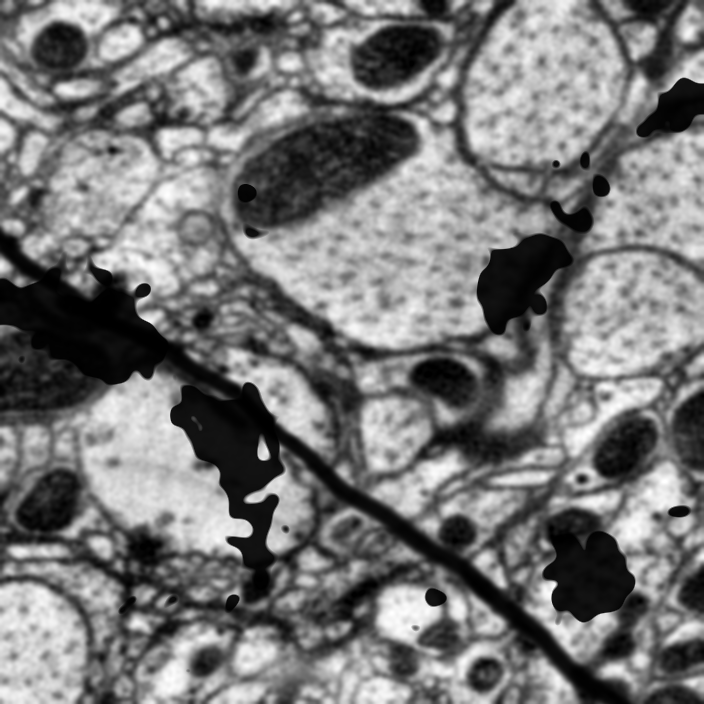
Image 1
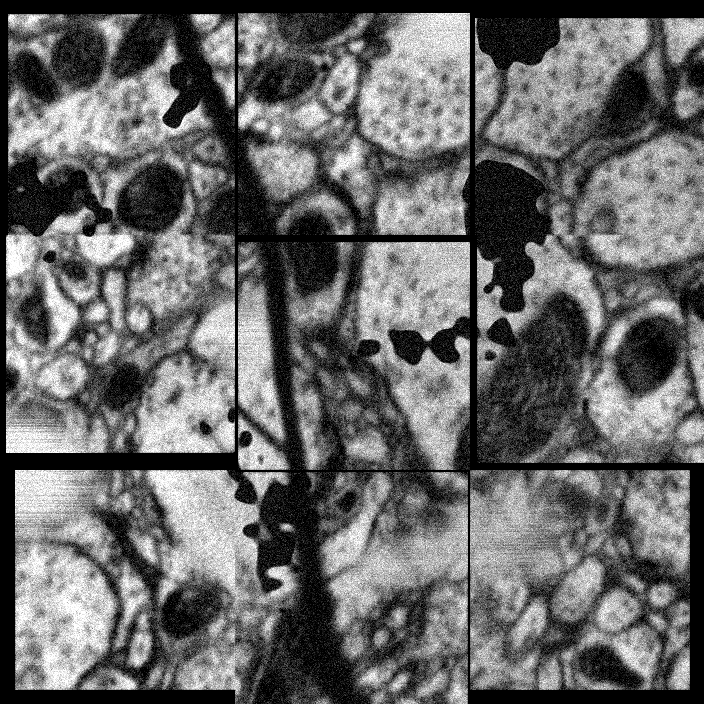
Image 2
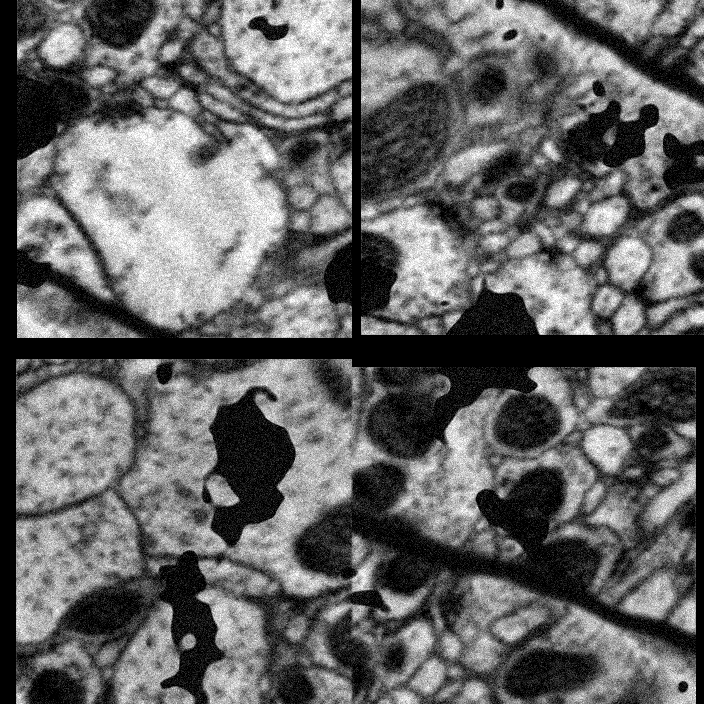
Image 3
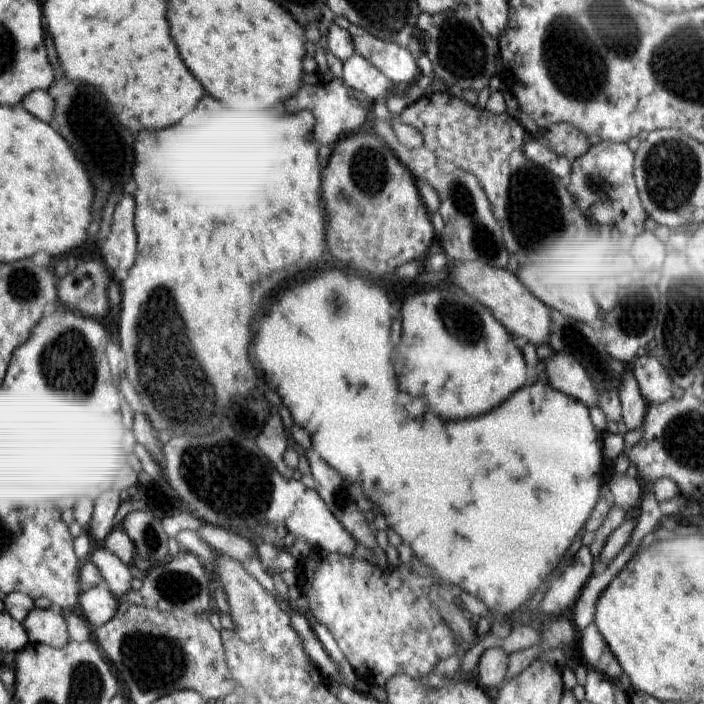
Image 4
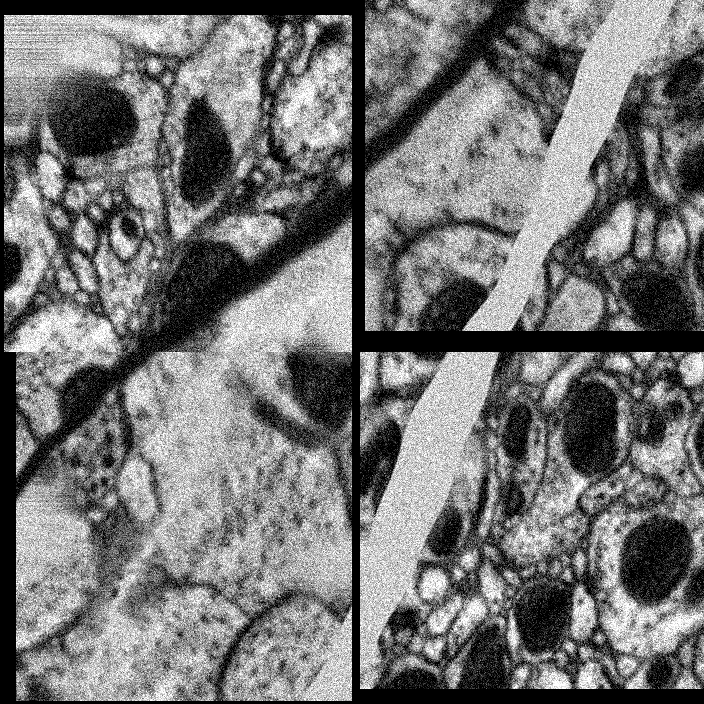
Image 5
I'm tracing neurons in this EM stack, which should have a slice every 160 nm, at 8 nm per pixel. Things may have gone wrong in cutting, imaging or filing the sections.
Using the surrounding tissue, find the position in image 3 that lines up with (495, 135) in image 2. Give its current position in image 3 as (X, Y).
(120, 496)

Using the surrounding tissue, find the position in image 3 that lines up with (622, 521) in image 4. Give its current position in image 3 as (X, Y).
(193, 82)

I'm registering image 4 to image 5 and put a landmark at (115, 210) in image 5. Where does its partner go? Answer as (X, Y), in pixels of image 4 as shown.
(151, 572)

